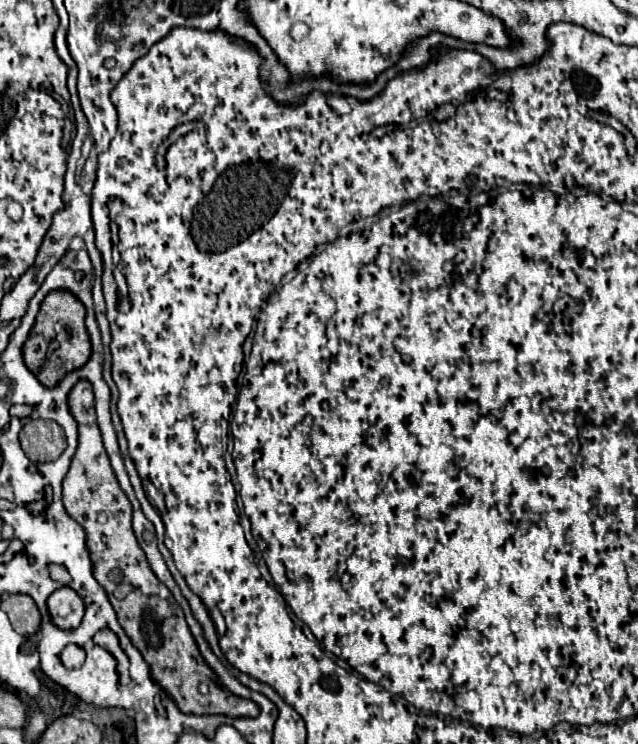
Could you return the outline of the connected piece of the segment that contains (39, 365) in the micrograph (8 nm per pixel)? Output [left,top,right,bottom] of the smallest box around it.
[23,290,91,386]

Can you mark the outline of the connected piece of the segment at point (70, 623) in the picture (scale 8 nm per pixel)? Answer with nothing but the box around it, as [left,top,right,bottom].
[47,586,85,630]

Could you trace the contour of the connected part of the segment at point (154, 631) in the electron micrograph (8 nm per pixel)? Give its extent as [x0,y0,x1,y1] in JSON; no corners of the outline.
[63,380,259,718]

